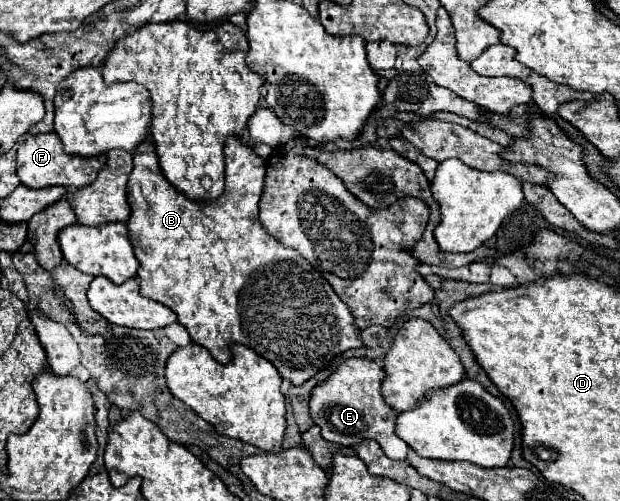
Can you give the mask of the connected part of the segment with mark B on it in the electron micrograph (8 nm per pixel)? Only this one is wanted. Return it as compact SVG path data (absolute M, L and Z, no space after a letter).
M230 138L226 142L224 156L226 156L226 188L224 188L224 194L214 202L194 202L194 200L188 200L184 194L180 194L164 178L164 174L162 174L162 170L158 166L158 158L156 158L152 142L146 142L144 146L140 146L136 150L136 154L134 154L134 170L132 170L130 180L128 180L128 198L130 198L130 208L132 208L132 216L128 220L128 234L130 234L130 240L134 244L134 254L136 254L138 262L140 262L140 268L138 268L140 292L146 298L156 300L156 302L172 308L178 314L178 322L188 330L192 342L204 346L212 354L212 358L216 362L220 362L220 364L232 362L232 344L244 344L244 346L252 348L254 352L258 352L260 356L264 356L268 362L272 362L284 380L290 380L294 386L302 386L306 380L314 378L320 370L330 366L330 362L334 360L336 352L364 348L364 342L360 338L360 328L354 324L354 318L352 318L348 306L340 300L340 296L334 292L334 288L328 284L328 280L322 278L322 274L308 260L298 256L294 250L280 246L262 228L262 224L258 222L258 202L260 202L260 196L262 196L262 190L264 190L264 174L266 174L264 160L258 158L250 146L242 144L240 138Z

